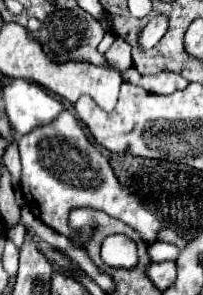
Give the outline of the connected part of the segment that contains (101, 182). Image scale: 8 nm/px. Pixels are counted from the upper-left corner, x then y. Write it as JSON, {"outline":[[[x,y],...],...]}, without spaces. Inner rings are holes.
{"outline":[[[60,112],[52,122],[34,128],[18,140],[22,173],[20,190],[28,204],[36,204],[36,218],[58,234],[68,236],[68,214],[76,208],[102,210],[108,216],[132,226],[148,244],[156,240],[156,230],[162,226],[152,212],[144,210],[136,196],[128,196],[116,184],[116,176],[108,160],[94,148],[84,134],[80,122],[68,112]]]}

